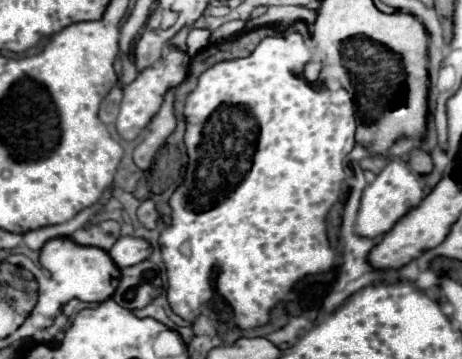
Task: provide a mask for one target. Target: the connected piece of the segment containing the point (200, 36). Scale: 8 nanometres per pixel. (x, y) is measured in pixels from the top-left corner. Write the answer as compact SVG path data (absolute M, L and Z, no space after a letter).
M192 28L187 37L187 53L193 56L198 54L200 50L204 50L208 46L210 34L212 32L208 28Z

